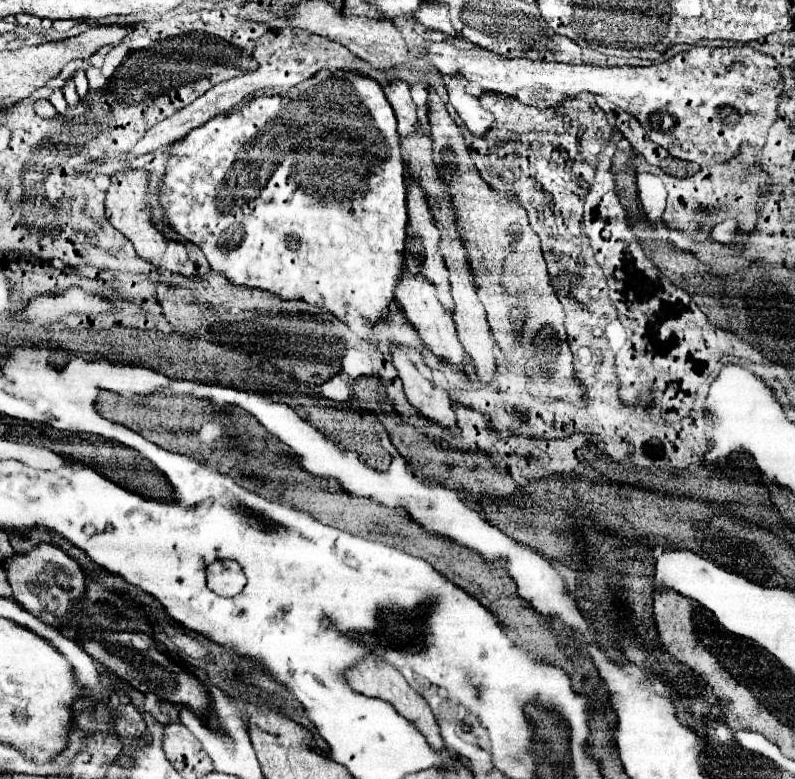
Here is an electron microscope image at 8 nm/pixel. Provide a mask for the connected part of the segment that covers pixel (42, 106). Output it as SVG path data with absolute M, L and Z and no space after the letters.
M38 100L38 102L34 104L34 110L36 110L36 114L42 116L42 118L52 118L52 116L56 116L56 110L54 110L54 106L52 106L48 100Z

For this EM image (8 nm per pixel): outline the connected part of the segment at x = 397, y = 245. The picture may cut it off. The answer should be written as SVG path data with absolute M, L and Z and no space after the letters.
M322 70L310 80L294 86L288 94L272 94L250 100L246 106L230 112L224 118L214 118L200 128L194 128L184 140L172 148L172 158L166 164L162 180L162 204L166 210L166 222L186 240L198 244L206 254L210 266L216 272L224 272L232 284L270 290L286 300L300 298L314 306L332 312L336 318L352 326L352 330L370 340L368 324L386 316L394 300L396 280L404 266L404 238L406 238L406 184L404 184L404 162L400 156L400 138L396 132L396 116L388 104L382 86L358 72L342 72L340 78L328 78Z

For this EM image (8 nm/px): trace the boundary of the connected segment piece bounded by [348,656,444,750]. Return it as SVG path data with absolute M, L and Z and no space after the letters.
M366 656L356 668L352 668L352 670L348 672L348 680L350 680L350 686L352 686L356 692L366 694L366 696L376 696L376 698L382 698L382 700L394 704L394 708L396 708L402 716L406 716L408 720L412 720L412 722L422 730L422 734L426 736L428 744L430 744L434 750L436 750L436 748L440 750L440 748L444 746L444 742L442 742L442 738L440 738L440 730L438 730L438 726L436 726L436 722L434 722L434 716L432 716L432 712L430 712L426 700L424 700L422 696L418 696L418 694L408 686L408 682L404 680L404 676L402 676L394 666L390 666L390 664L386 664L386 662L378 662L378 660L374 660L374 656Z

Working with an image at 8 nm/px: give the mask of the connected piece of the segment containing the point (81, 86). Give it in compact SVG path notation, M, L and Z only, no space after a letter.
M76 70L72 80L74 80L74 84L76 84L76 92L78 92L78 96L80 96L80 98L84 98L84 94L88 92L88 80L86 80L84 70Z

